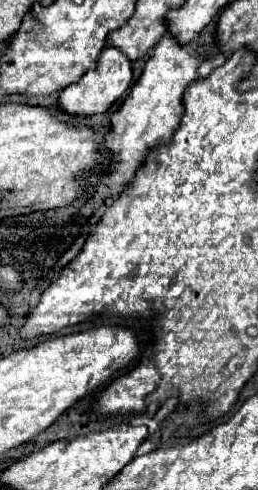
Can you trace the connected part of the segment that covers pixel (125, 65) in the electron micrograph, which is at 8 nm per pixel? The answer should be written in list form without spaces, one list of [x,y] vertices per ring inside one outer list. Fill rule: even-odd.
[[[106,47],[96,63],[96,69],[90,69],[84,73],[84,77],[78,83],[68,85],[60,97],[58,97],[58,107],[68,113],[68,115],[78,115],[78,117],[90,117],[96,113],[104,113],[112,107],[116,99],[130,87],[132,83],[132,63],[122,55],[122,51],[114,47]]]

